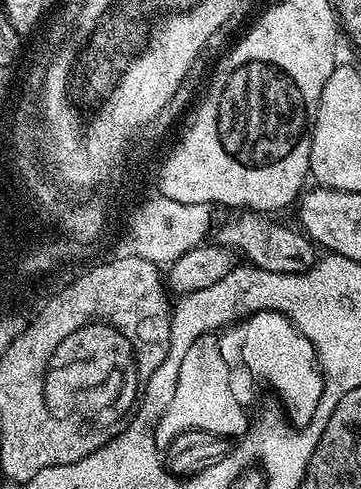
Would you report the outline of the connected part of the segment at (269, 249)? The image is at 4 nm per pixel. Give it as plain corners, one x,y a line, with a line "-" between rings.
241,212
238,218
225,222
218,232
216,241
220,245
237,251
246,263
276,274
302,274
316,264
319,257
318,247
298,229
291,230
279,222
272,222
272,217
261,212

